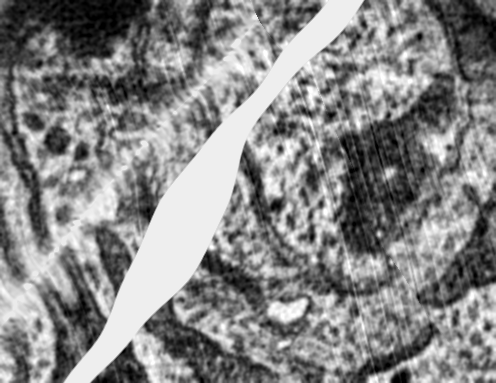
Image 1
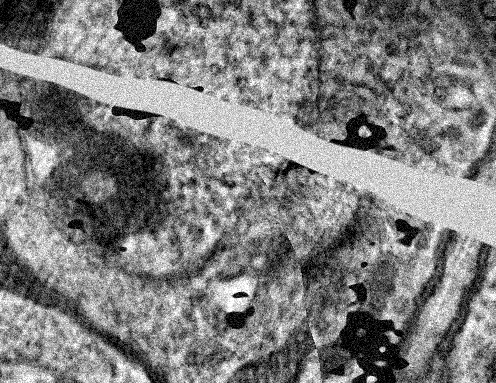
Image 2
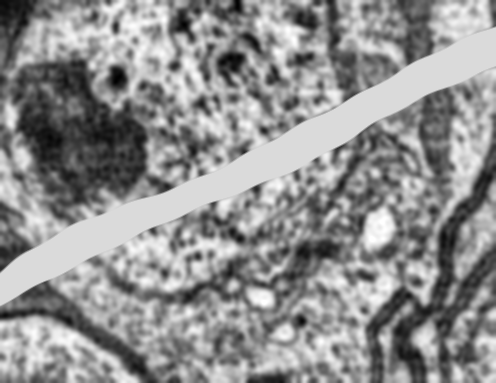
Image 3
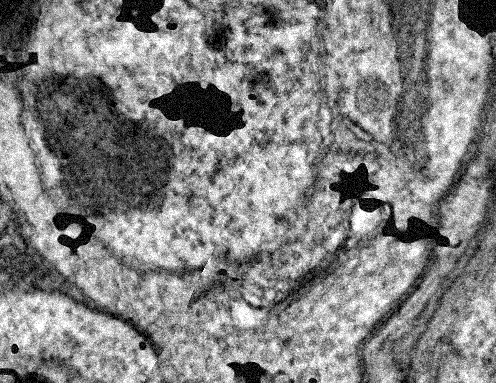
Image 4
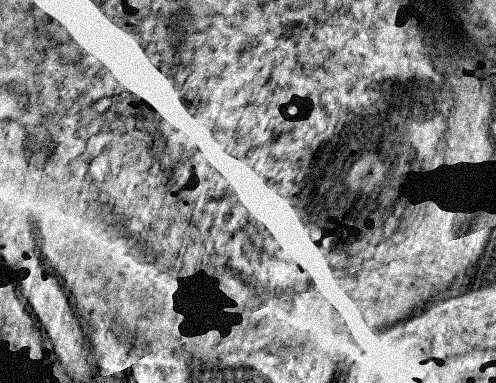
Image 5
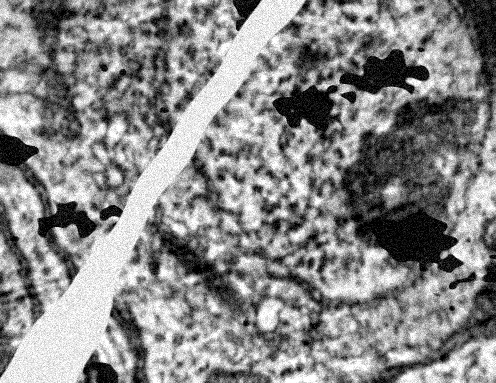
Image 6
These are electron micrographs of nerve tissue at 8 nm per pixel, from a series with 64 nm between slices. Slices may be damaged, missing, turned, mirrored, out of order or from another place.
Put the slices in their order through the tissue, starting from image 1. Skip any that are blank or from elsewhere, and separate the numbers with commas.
1, 2, 5, 6, 4, 3

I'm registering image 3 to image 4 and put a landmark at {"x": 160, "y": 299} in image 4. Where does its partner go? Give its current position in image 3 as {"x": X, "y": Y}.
{"x": 156, "y": 324}

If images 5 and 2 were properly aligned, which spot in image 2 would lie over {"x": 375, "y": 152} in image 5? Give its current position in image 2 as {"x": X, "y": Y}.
{"x": 93, "y": 169}

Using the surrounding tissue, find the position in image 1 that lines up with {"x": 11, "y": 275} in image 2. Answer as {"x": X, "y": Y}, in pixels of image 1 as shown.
{"x": 476, "y": 270}

